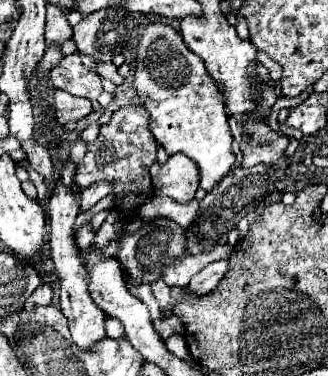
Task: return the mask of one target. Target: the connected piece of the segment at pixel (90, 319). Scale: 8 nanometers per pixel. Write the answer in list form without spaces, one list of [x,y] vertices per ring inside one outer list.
[[[61,180],[55,184],[51,196],[49,196],[49,224],[51,224],[51,256],[55,264],[55,274],[61,280],[61,298],[59,308],[63,316],[69,322],[69,330],[73,336],[73,342],[79,348],[91,348],[105,336],[105,312],[89,298],[89,286],[87,286],[87,270],[81,264],[79,250],[73,242],[73,222],[79,214],[79,202],[81,202],[81,188],[73,180],[71,186],[65,186]]]

